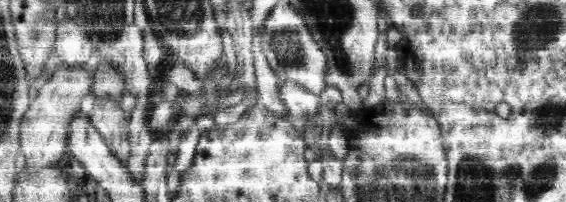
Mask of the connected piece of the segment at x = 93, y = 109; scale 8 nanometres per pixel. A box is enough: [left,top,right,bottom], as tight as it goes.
[81,93,131,164]

